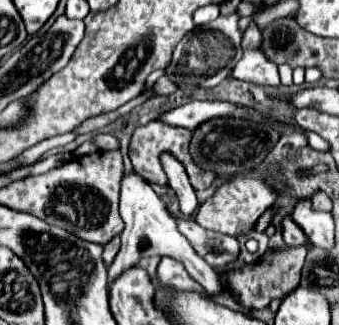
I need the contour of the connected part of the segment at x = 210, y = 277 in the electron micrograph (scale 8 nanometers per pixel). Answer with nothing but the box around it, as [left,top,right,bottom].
[108,172,222,294]

